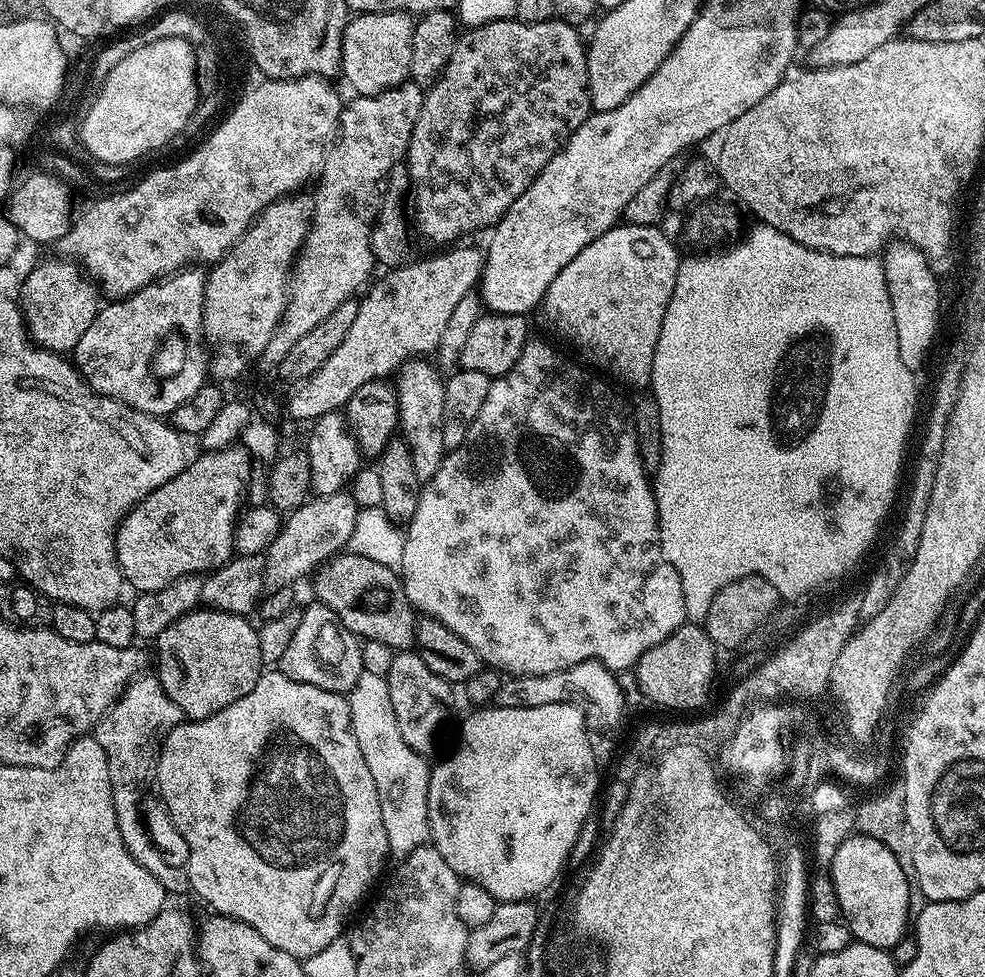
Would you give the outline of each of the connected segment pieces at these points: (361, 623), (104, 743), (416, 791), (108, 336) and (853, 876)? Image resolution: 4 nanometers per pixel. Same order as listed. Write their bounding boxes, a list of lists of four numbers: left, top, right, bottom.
[[315,550,416,650],[94,674,189,896],[346,671,430,858],[74,266,208,417],[830,834,913,950]]

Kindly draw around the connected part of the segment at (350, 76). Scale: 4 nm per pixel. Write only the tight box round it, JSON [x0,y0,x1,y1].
[340,12,413,96]

